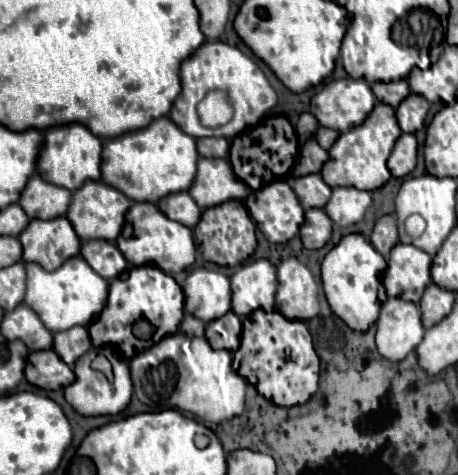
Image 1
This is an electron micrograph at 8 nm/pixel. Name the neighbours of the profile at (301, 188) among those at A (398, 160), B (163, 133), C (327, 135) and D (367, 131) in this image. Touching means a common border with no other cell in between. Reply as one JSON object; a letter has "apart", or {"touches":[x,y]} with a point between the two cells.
{"A":"apart","B":"apart","C":"apart","D":{"touches":[325,181]}}

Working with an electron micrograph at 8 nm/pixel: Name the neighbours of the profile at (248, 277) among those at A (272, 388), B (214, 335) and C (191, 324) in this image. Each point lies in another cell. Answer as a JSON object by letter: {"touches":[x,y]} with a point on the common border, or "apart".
{"A":{"touches":[258,309]},"B":{"touches":[236,314]},"C":"apart"}

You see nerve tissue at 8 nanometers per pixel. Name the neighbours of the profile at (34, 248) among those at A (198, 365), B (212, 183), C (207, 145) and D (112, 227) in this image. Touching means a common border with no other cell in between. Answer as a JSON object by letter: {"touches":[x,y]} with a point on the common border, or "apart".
{"A":"apart","B":"apart","C":"apart","D":{"touches":[74,229]}}

